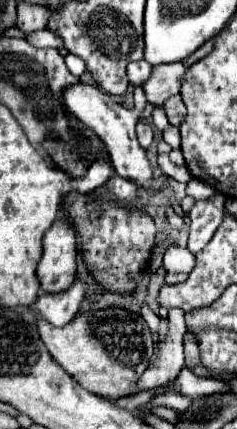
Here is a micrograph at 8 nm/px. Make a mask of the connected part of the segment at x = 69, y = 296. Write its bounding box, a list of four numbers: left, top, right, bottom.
[30,278,86,326]

